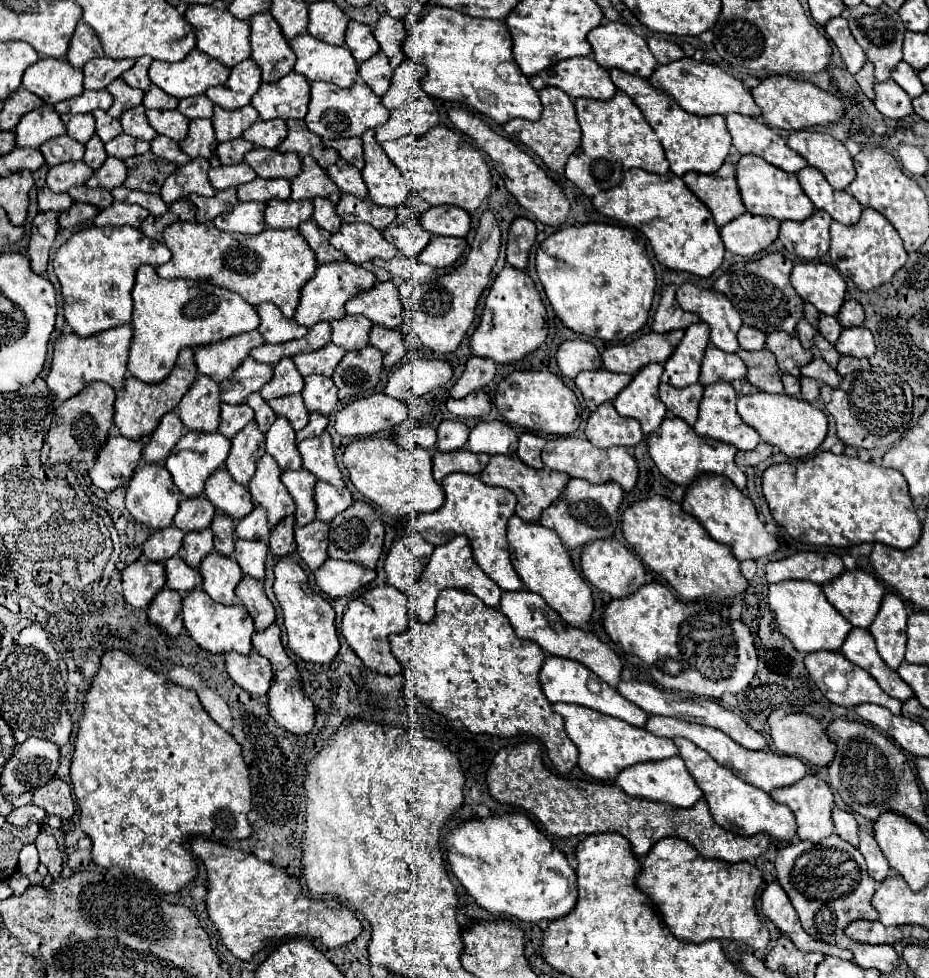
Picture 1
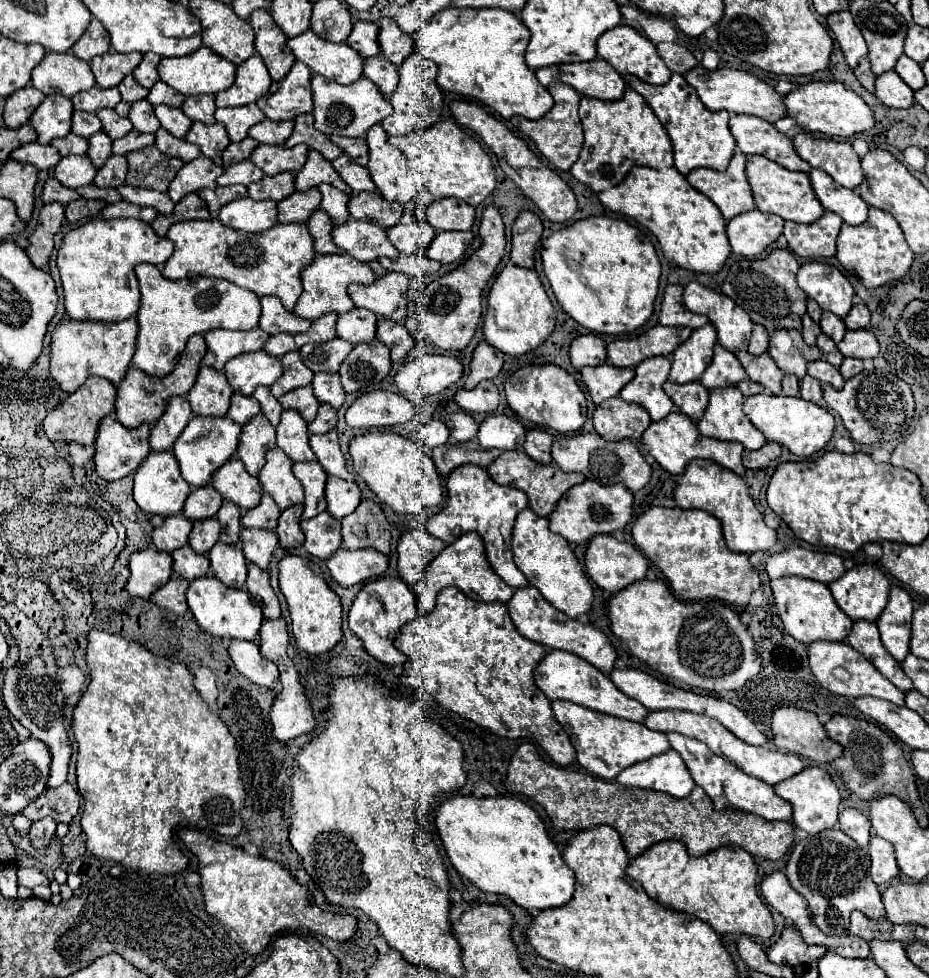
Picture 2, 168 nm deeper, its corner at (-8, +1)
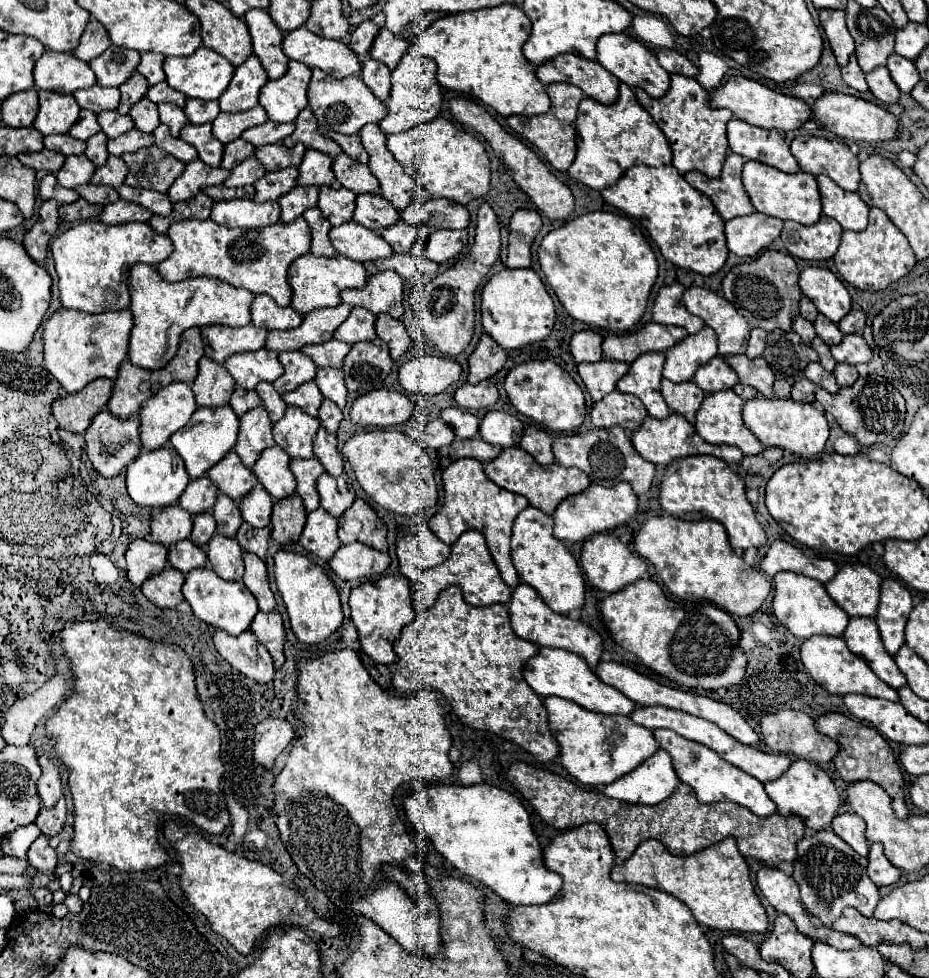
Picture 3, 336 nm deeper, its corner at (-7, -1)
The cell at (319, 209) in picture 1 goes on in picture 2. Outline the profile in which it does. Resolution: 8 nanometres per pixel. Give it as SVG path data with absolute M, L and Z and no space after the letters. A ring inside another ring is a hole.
M320 184L318 190L322 192L322 204L320 208L330 216L334 226L342 226L344 222L348 222L350 214L348 214L348 196L344 192L340 192L338 188L330 186L330 184Z

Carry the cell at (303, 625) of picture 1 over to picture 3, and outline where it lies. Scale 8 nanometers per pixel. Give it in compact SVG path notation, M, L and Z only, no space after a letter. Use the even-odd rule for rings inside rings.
M279 550L273 554L273 560L275 560L275 570L273 570L275 584L287 606L293 634L297 636L299 642L305 642L305 644L323 642L343 622L339 592L337 592L335 584L331 582L331 578L323 572L323 568L319 564L315 564L313 560L297 554L297 552Z

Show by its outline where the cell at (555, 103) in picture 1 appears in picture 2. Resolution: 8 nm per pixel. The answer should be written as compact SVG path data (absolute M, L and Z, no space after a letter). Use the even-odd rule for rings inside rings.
M560 82L552 84L548 88L548 92L554 98L554 106L546 116L542 116L540 120L528 120L522 116L514 116L510 122L516 130L520 130L530 140L534 140L540 154L544 154L558 170L570 170L570 166L578 160L580 150L582 150L582 142L584 142L582 124L580 124L580 116L578 116L578 102L582 96L572 86L560 84Z

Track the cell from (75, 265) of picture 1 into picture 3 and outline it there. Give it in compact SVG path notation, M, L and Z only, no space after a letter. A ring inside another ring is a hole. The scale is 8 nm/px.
M79 222L71 230L53 240L51 252L59 276L59 292L63 308L75 308L89 314L121 310L129 306L129 268L137 262L159 264L171 252L171 238L157 234L149 224L129 222L107 226L103 222Z

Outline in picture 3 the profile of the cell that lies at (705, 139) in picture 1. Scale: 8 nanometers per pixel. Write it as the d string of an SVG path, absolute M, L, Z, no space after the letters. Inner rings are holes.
M681 74L671 76L671 88L663 98L651 98L641 88L635 88L635 96L667 136L669 146L673 150L673 166L679 174L697 170L709 178L721 176L721 166L725 162L727 152L725 126L733 116L731 110L711 108L709 92L695 78L687 78Z

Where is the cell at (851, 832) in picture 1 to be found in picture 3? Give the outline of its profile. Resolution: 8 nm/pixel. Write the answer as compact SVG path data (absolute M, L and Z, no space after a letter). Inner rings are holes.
M839 814L835 816L835 820L831 822L831 828L833 832L845 840L859 856L867 856L869 852L869 842L865 838L865 824L863 824L863 818L859 818L857 814Z

